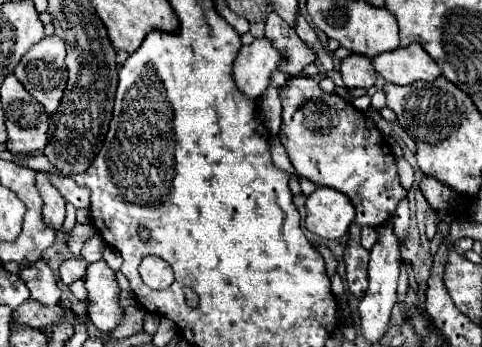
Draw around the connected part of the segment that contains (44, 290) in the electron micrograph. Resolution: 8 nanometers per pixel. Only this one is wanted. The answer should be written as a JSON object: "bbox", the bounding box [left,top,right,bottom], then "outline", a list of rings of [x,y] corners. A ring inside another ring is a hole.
{"bbox":[20,259,60,305],"outline":[[[38,259],[34,263],[22,263],[20,277],[30,289],[30,299],[40,301],[44,305],[56,305],[60,301],[58,281],[44,259]]]}

